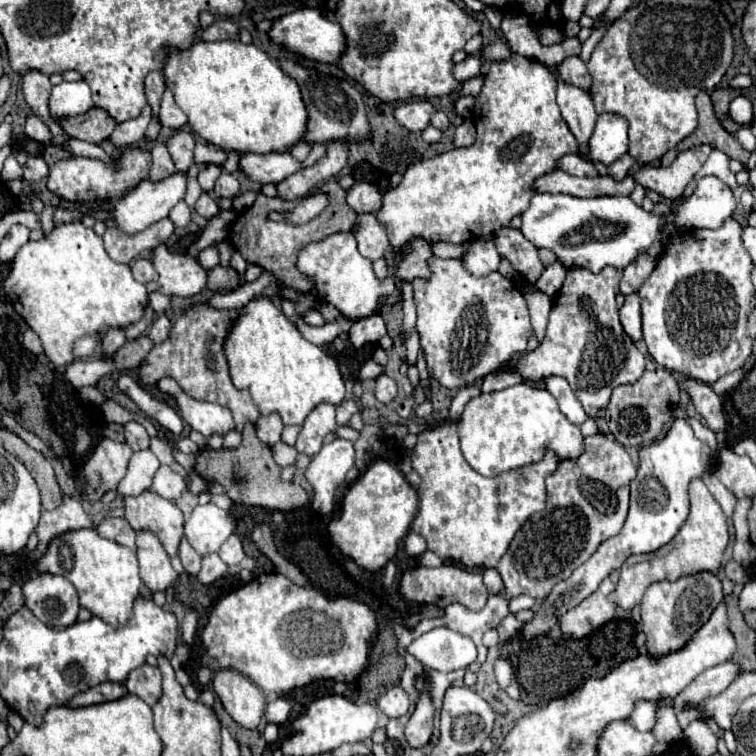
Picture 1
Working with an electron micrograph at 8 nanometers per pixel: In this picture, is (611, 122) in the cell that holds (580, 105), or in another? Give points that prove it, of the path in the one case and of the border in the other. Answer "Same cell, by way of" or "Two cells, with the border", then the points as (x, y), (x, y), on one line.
Two cells, with the border (586, 158), (590, 151), (590, 138), (593, 134), (598, 114)

